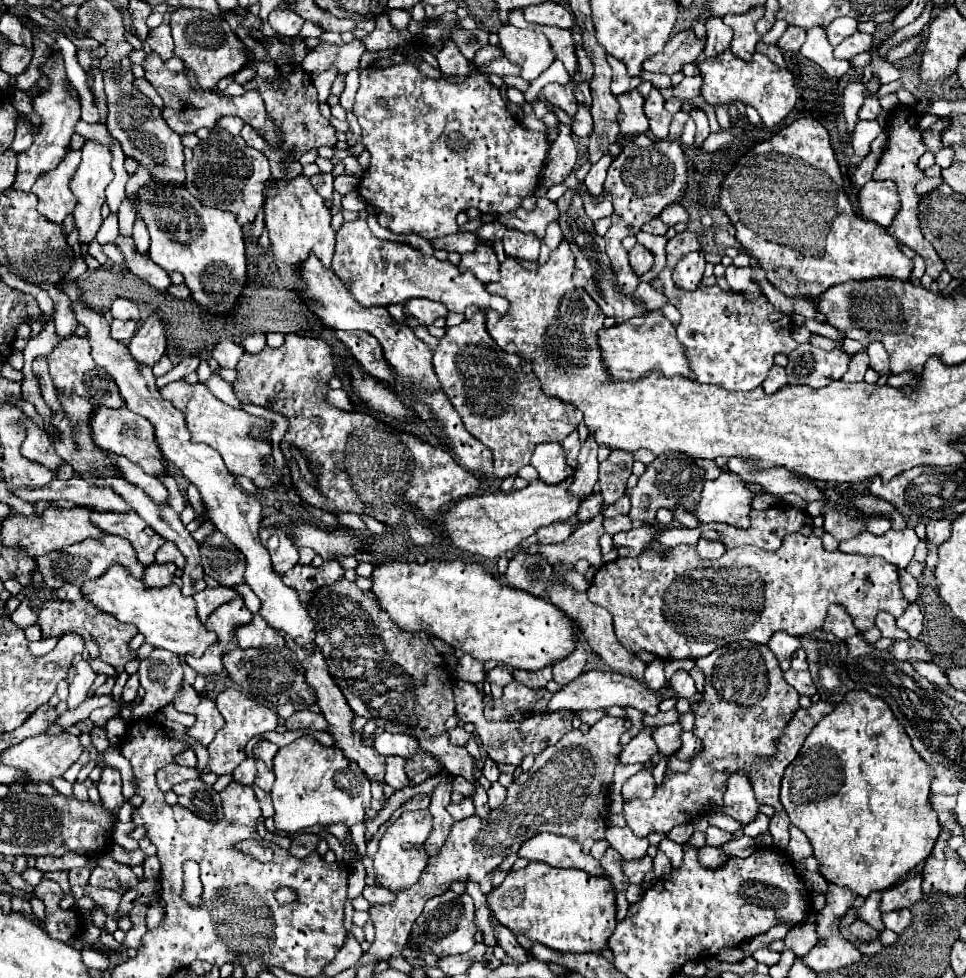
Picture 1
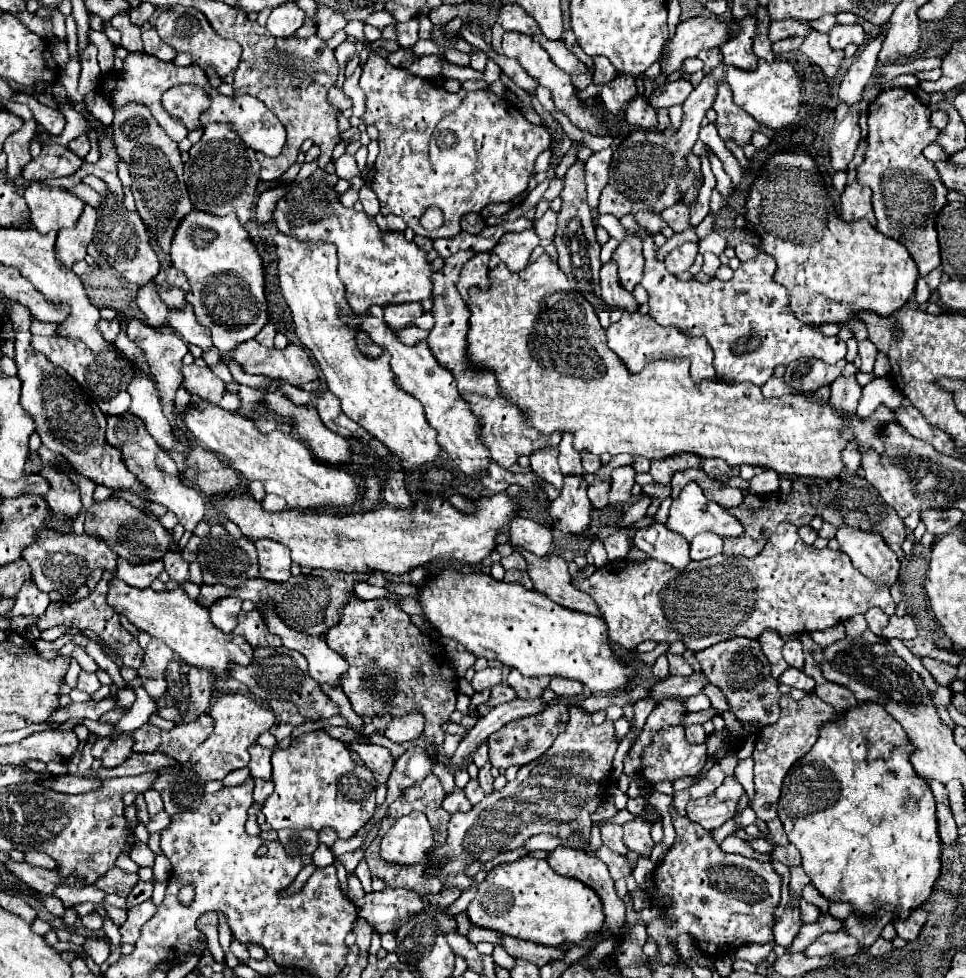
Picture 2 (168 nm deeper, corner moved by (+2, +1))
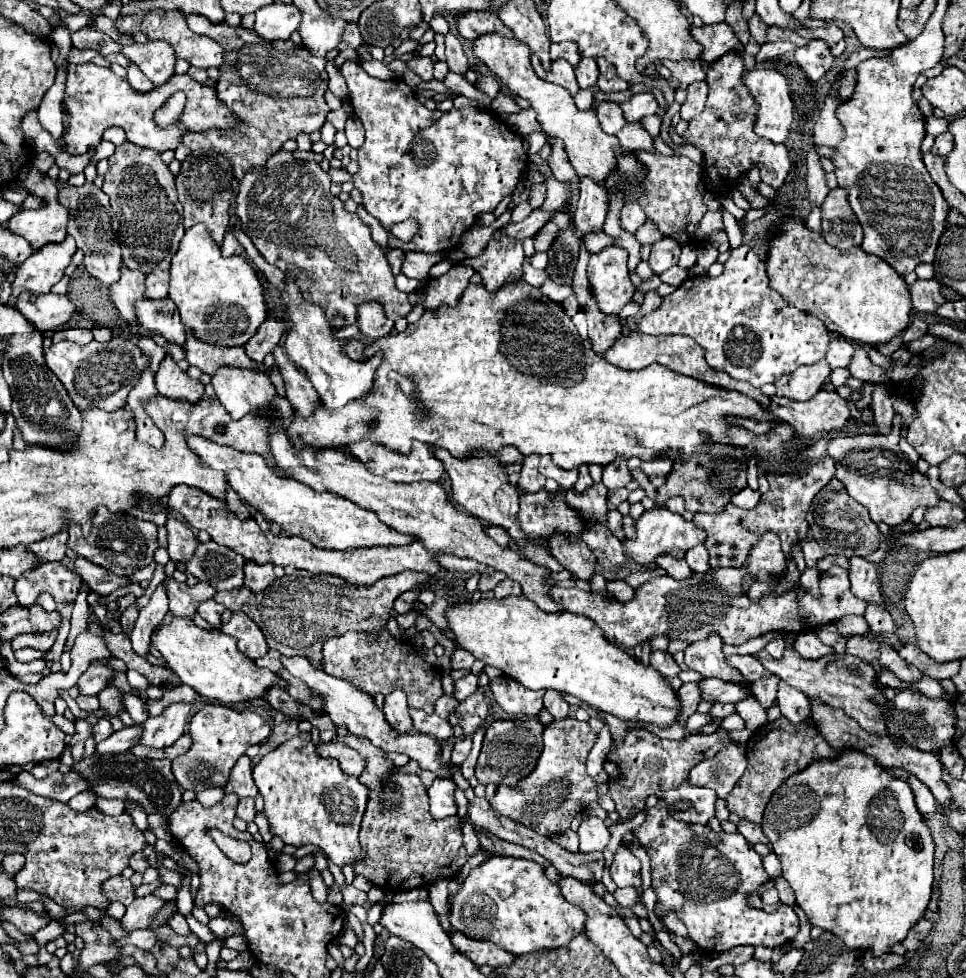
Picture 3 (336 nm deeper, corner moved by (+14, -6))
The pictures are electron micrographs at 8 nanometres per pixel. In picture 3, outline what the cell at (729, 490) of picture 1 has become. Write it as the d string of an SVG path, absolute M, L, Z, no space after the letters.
M653 508L653 510L643 512L635 520L635 532L637 532L635 540L625 538L623 548L625 548L625 554L635 564L639 564L643 568L653 568L655 566L655 558L661 556L661 554L671 554L673 558L683 558L689 548L693 548L697 544L703 544L705 538L707 538L705 530L697 528L693 522L683 520L683 516L679 516L679 514L669 512L667 508Z

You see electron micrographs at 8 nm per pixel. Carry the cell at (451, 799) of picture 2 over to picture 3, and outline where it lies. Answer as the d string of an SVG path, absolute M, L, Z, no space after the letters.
M435 778L433 784L429 786L429 798L431 798L431 814L435 818L447 818L457 814L457 804L455 804L455 782L445 780L445 778Z

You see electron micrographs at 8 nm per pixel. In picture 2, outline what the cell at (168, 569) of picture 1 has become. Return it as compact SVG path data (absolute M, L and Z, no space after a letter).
M119 559L115 577L125 581L131 587L147 589L157 579L157 575L163 571L163 561L151 561L149 565L129 565L129 561Z

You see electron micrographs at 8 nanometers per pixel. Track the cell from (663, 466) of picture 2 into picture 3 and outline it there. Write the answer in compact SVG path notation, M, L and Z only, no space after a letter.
M661 456L661 460L649 460L649 462L643 462L641 464L643 472L647 476L651 474L659 474L659 476L667 476L669 470L671 470L671 460L667 456Z

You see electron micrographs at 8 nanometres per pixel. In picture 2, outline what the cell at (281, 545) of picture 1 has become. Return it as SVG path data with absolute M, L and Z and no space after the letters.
M261 539L255 541L259 553L259 575L267 581L287 581L291 577L291 557L289 549L277 541Z

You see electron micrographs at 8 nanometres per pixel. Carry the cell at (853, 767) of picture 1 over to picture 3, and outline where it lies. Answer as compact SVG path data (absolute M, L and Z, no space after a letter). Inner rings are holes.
M845 750L835 760L817 760L803 772L793 774L789 780L783 782L781 788L777 788L773 792L773 796L765 808L761 826L763 826L763 832L769 840L775 856L779 858L779 862L783 866L783 878L791 884L797 904L805 912L809 924L819 926L819 928L829 930L831 934L839 936L849 950L859 950L859 952L871 950L873 956L889 954L891 946L903 942L907 932L923 918L923 914L929 906L929 900L931 900L931 890L933 890L933 838L931 838L931 832L929 832L923 816L917 812L915 798L913 798L909 784L891 776L885 768L881 768L873 760L869 760L869 756L865 756L857 750ZM881 792L883 792L883 804L871 804L871 800L875 796L879 796Z

